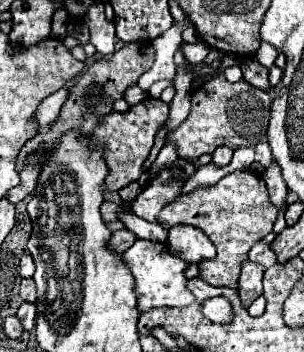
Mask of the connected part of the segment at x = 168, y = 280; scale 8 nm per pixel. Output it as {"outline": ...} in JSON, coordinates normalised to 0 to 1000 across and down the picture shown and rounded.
{"outline":[[[451,679],[444,696],[405,719],[405,741],[424,753],[444,787],[457,889],[477,889],[503,872],[609,872],[635,855],[635,832],[615,821],[615,787],[609,787],[609,764],[622,759],[622,747],[563,724],[543,696]]]}

